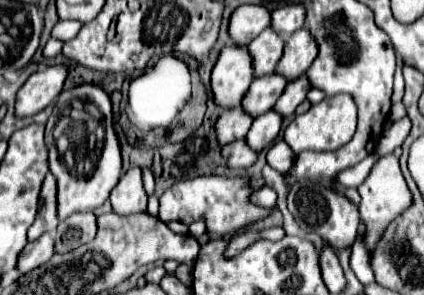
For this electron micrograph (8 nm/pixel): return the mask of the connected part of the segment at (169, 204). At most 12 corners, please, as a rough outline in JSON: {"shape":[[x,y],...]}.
{"shape":[[197,177],[161,195],[159,219],[201,215],[219,237],[265,217],[247,177]]}

